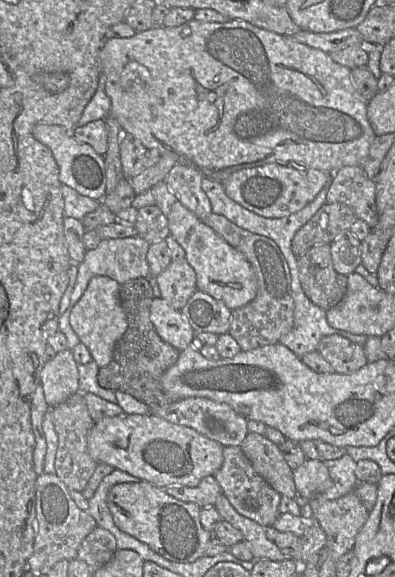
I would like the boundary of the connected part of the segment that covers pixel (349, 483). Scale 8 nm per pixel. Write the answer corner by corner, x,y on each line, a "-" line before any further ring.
345,454
339,459
322,462
329,470
333,485
316,498
334,500
355,490
358,485
355,474
357,463
351,456

